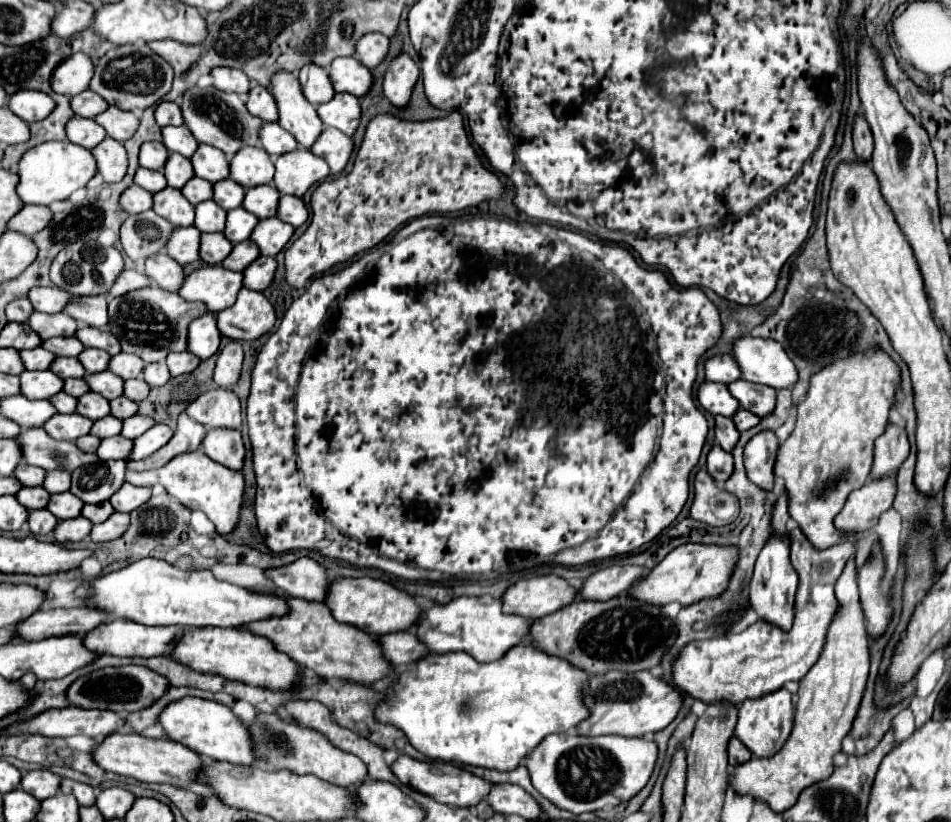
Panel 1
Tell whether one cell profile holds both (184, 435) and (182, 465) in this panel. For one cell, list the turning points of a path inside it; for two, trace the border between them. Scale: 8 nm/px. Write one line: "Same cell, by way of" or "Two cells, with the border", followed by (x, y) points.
Two cells, with the border (127, 470), (140, 472), (157, 469), (182, 453), (194, 452), (200, 449)

